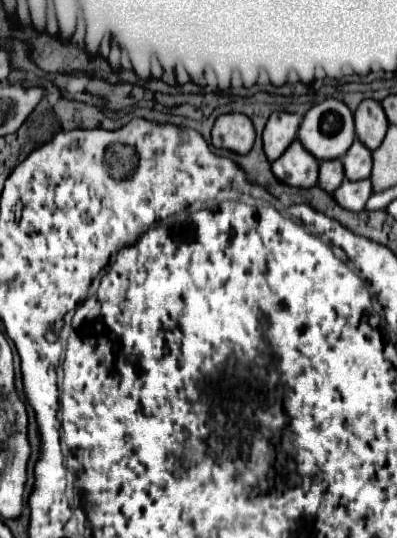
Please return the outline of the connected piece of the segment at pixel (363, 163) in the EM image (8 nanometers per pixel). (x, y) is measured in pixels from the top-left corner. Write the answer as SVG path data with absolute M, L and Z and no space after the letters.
M356 139L348 149L348 153L342 157L342 163L344 163L344 173L350 181L368 179L372 169L372 153Z

